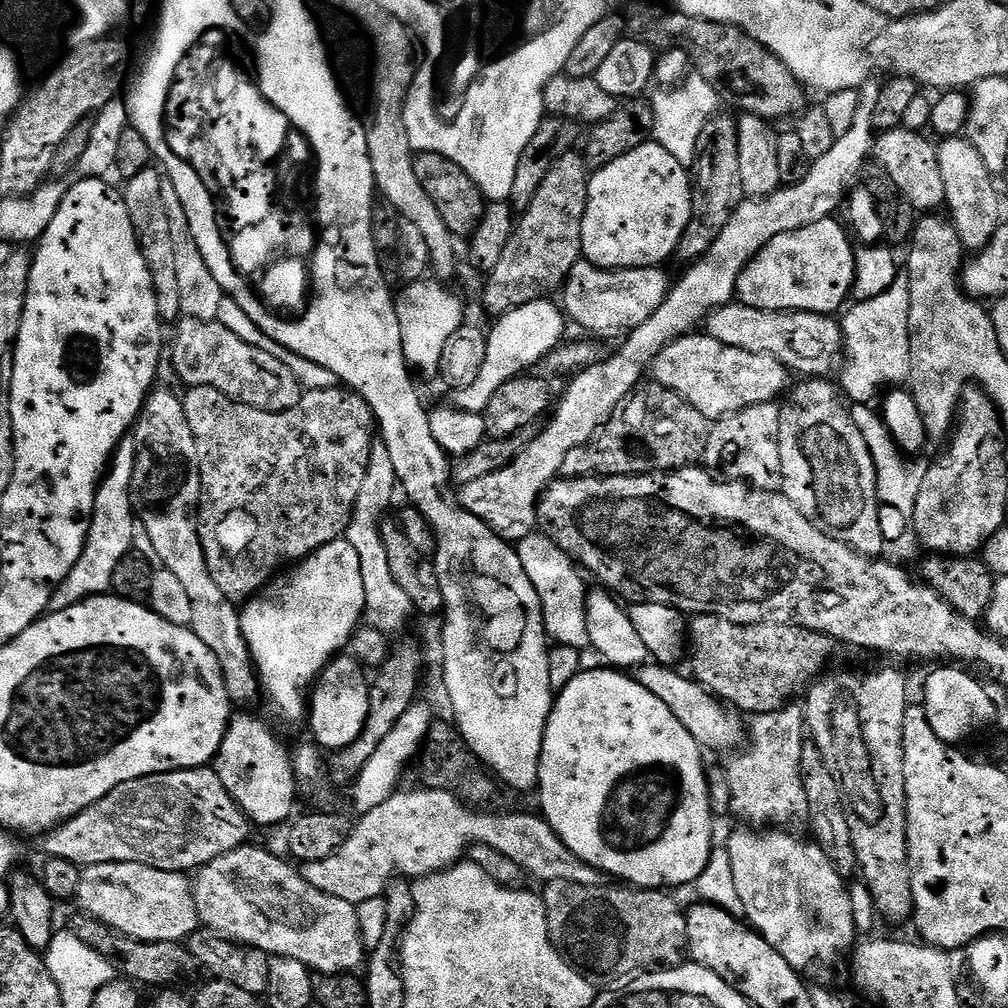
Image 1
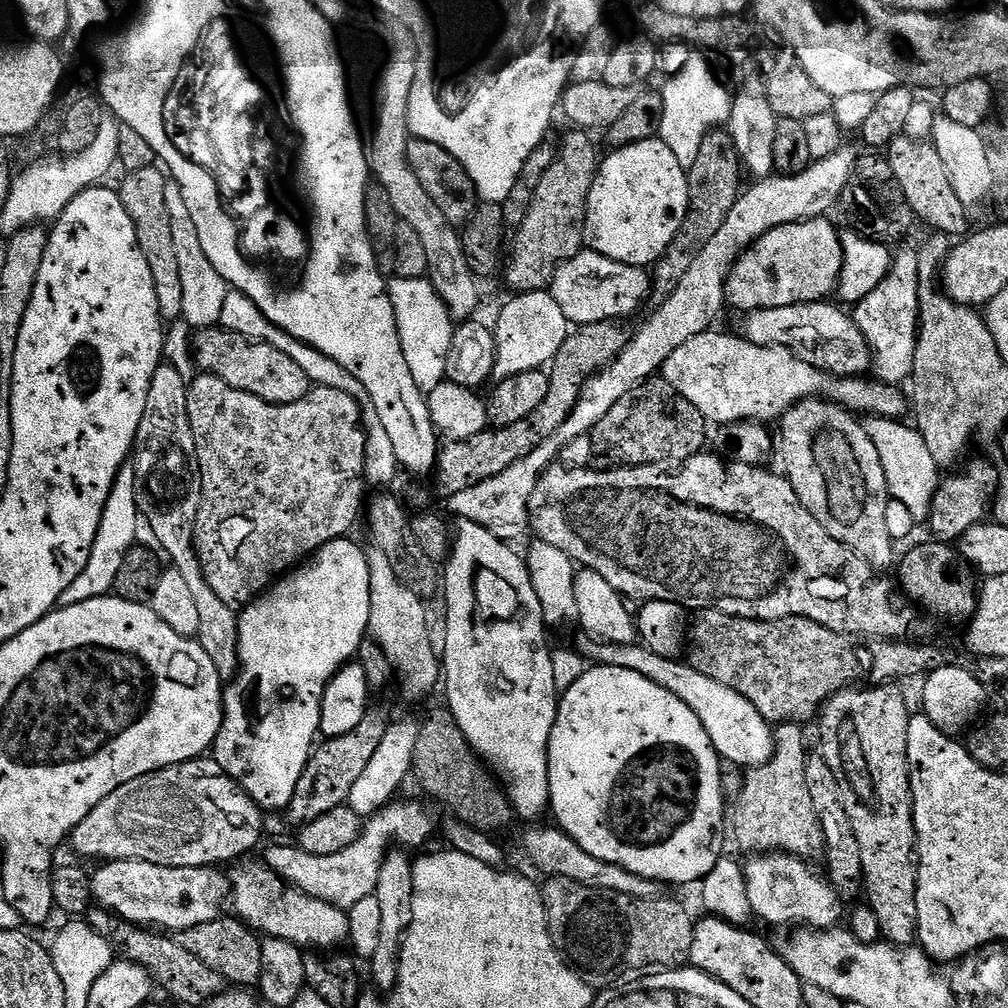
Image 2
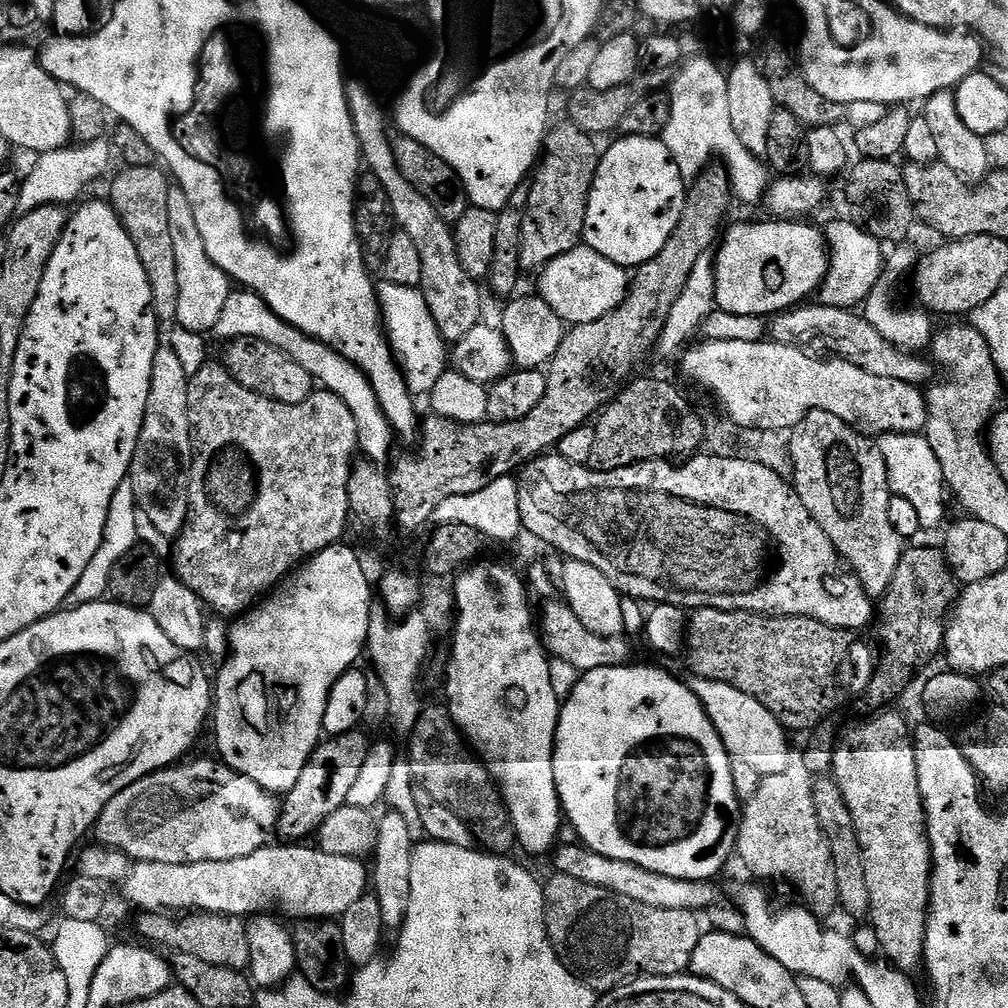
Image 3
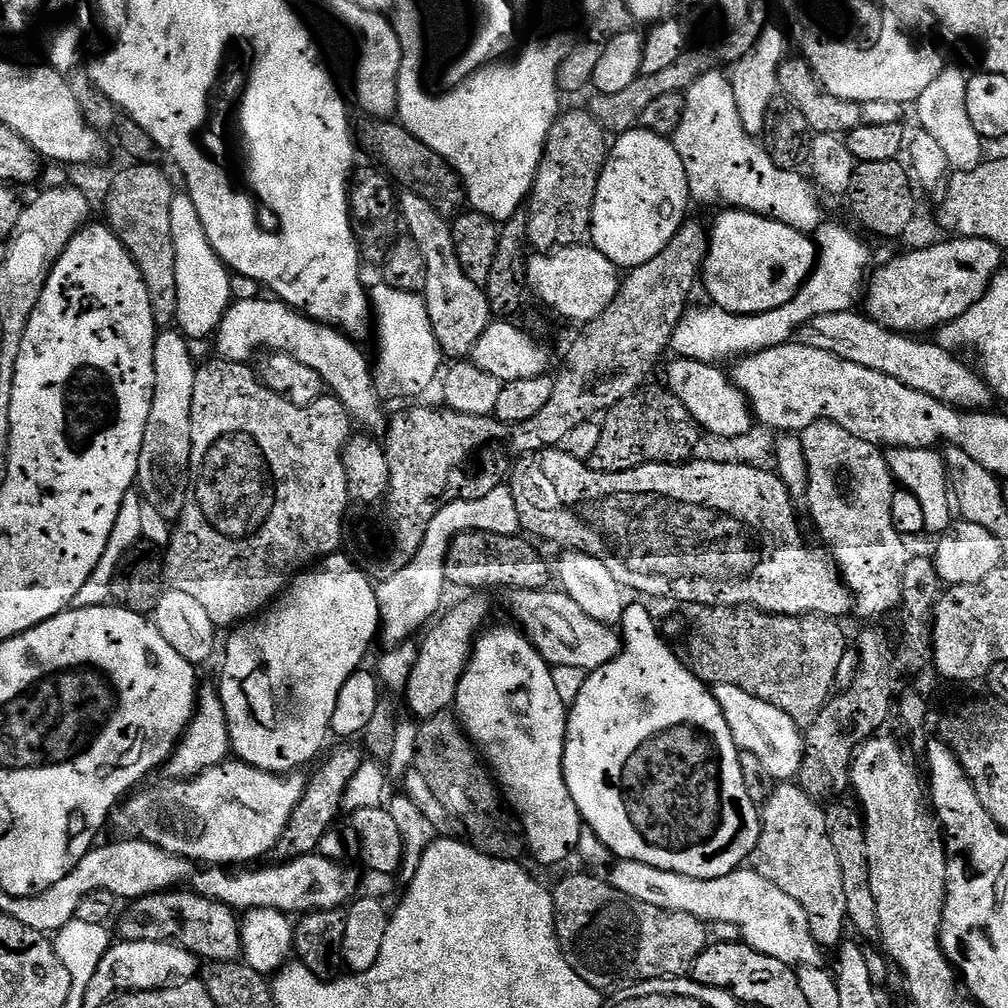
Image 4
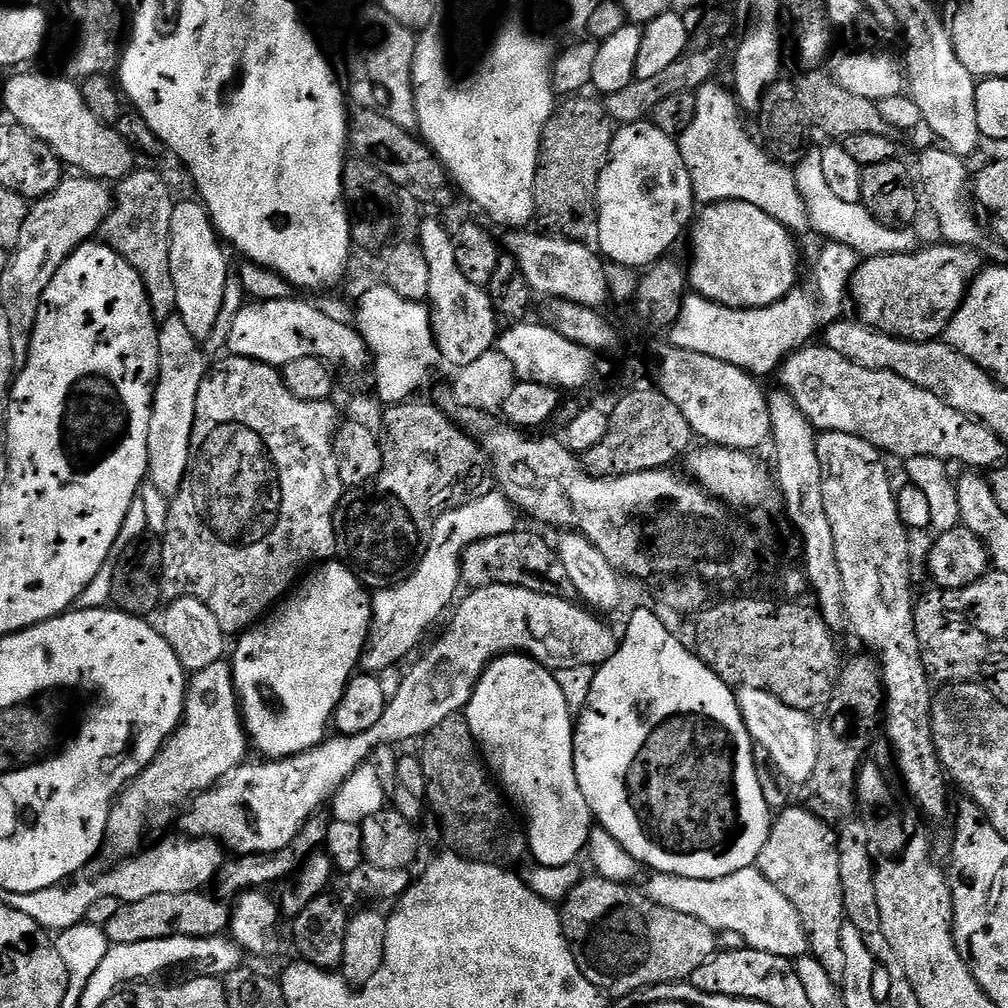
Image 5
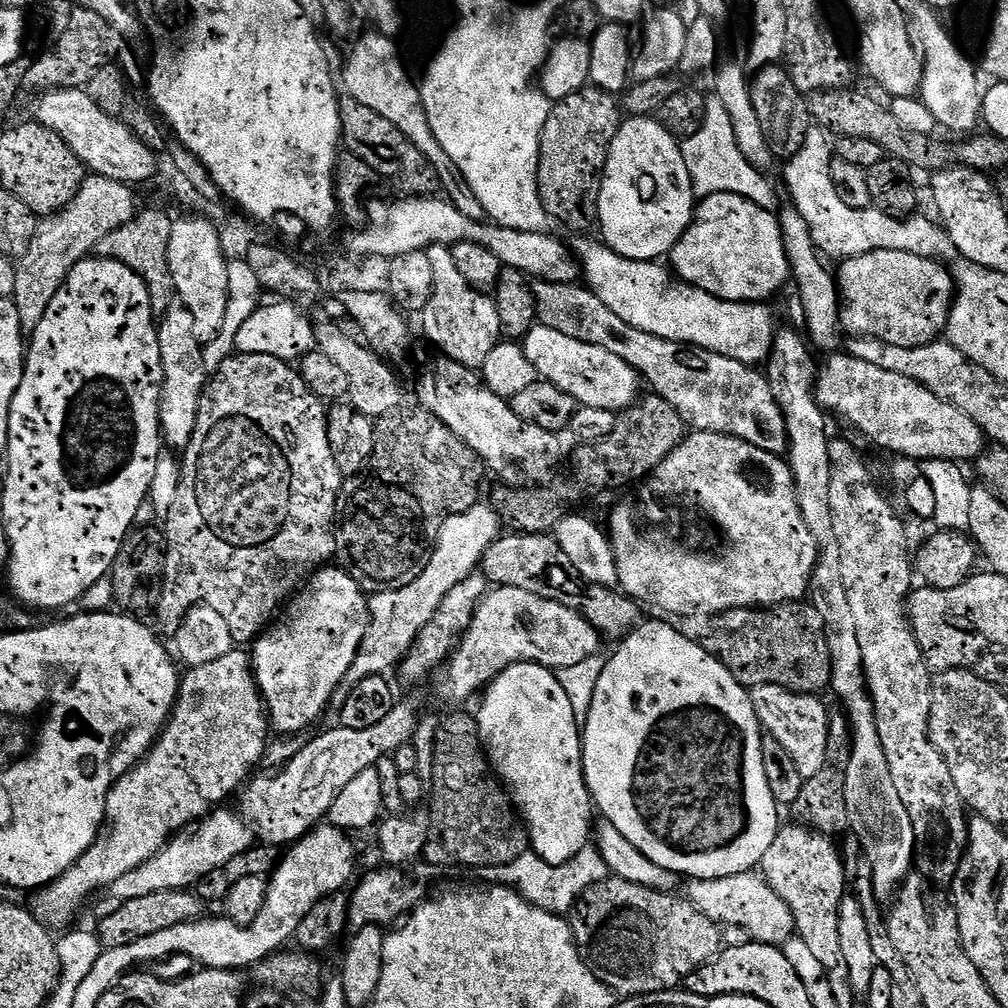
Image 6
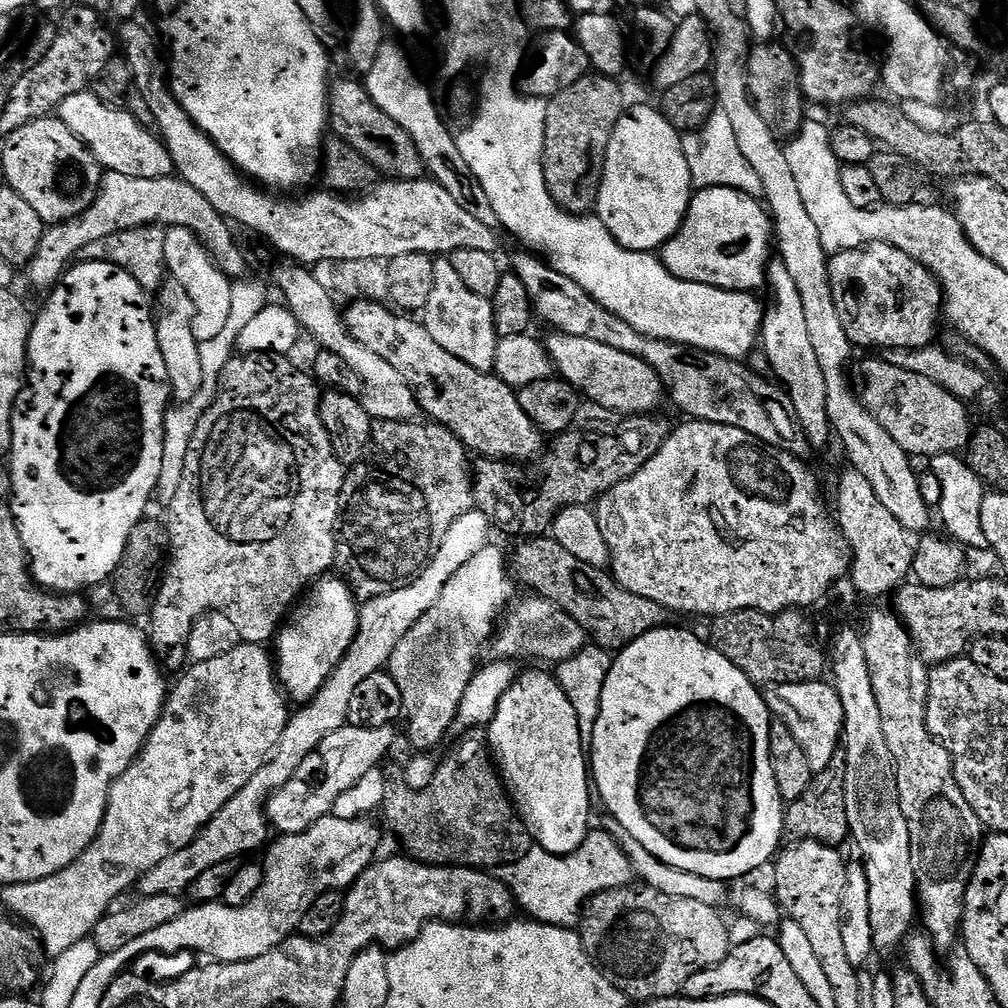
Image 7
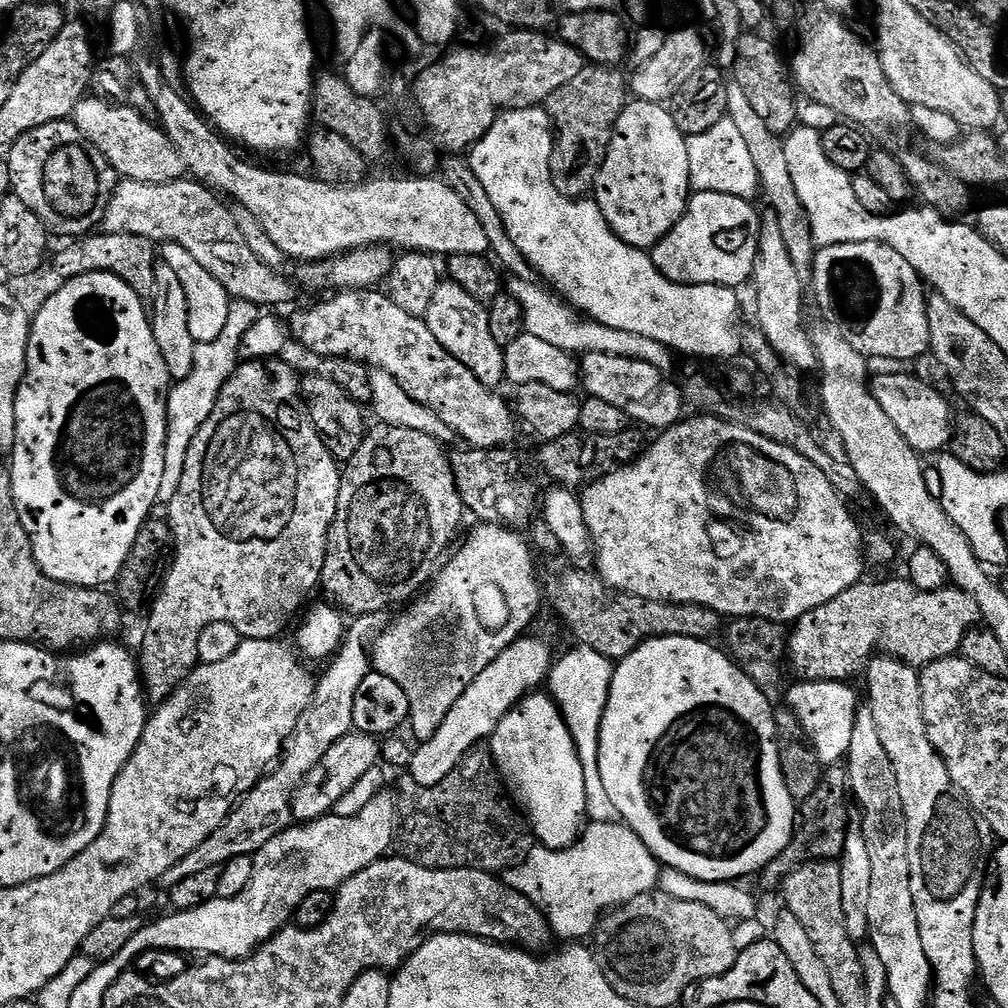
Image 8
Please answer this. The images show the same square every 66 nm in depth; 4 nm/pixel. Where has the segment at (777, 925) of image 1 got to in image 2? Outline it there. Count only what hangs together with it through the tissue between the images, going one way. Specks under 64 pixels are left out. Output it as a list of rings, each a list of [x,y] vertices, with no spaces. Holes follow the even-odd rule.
[[[787,852],[756,854],[749,864],[743,865],[744,882],[753,917],[768,924],[792,924],[827,930],[841,923],[840,912],[836,909],[838,897],[832,885],[823,875],[812,869],[811,863],[799,856],[790,856]]]

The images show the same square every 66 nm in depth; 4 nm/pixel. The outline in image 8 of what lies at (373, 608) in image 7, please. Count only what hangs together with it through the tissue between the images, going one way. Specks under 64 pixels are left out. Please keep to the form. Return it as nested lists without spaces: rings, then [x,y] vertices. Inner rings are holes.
[[[380,614],[372,616],[355,617],[347,625],[344,643],[340,645],[340,651],[331,657],[328,669],[324,672],[324,677],[319,677],[316,693],[312,699],[312,704],[302,714],[294,734],[284,745],[283,753],[278,763],[267,774],[260,777],[258,783],[245,792],[240,797],[232,813],[194,850],[194,854],[186,854],[178,866],[170,866],[166,874],[162,874],[159,883],[165,889],[172,889],[182,882],[182,878],[191,878],[202,870],[210,870],[210,866],[223,868],[234,858],[239,856],[256,855],[270,838],[274,838],[279,832],[285,832],[293,823],[292,799],[296,793],[296,788],[322,762],[326,750],[334,746],[349,732],[353,731],[354,722],[354,694],[358,694],[358,686],[362,686],[362,678],[366,678],[370,671],[370,649],[377,636],[386,627],[385,617]]]

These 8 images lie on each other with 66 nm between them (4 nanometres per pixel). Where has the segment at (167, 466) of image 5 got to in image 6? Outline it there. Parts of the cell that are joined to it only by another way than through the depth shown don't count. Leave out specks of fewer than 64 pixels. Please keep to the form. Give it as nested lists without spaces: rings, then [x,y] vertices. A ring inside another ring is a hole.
[[[174,302],[163,309],[158,320],[158,342],[162,354],[164,387],[160,389],[160,431],[165,445],[177,450],[188,447],[194,434],[196,415],[200,409],[200,400],[204,397],[206,369],[204,349],[198,338],[194,338],[194,314],[185,304]]]

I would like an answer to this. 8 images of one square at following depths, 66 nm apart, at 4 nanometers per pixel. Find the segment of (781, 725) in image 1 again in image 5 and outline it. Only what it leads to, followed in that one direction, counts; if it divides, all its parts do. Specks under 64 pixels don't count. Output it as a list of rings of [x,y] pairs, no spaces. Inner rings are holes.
[[[785,807],[773,819],[766,846],[762,846],[758,867],[767,880],[774,882],[774,886],[778,886],[778,890],[782,890],[786,898],[790,898],[790,906],[798,910],[802,918],[802,926],[808,935],[808,952],[820,963],[822,970],[830,974],[833,982],[840,985],[846,974],[846,961],[842,954],[842,926],[846,922],[846,917],[842,894],[842,870],[838,866],[837,833],[829,821],[819,820],[813,812],[808,811],[807,807],[799,807]]]

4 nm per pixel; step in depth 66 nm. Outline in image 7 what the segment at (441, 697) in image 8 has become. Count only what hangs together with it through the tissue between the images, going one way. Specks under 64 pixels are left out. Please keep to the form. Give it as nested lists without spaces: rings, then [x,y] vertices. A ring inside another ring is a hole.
[[[494,546],[478,550],[478,554],[474,554],[474,558],[470,558],[470,562],[466,562],[466,566],[462,566],[462,570],[458,570],[458,574],[450,578],[450,582],[446,582],[438,602],[434,602],[434,606],[430,606],[430,610],[422,614],[422,618],[418,618],[414,626],[410,626],[406,638],[402,638],[402,642],[398,642],[398,646],[392,651],[386,671],[394,678],[402,694],[404,716],[408,720],[406,735],[417,753],[431,753],[431,748],[438,747],[443,742],[444,735],[453,731],[462,694],[466,694],[466,686],[470,686],[481,663],[480,644],[489,643],[498,624],[498,613],[513,603],[512,588],[514,589],[514,584],[510,579],[510,564],[506,559],[506,552],[504,556],[503,550]]]

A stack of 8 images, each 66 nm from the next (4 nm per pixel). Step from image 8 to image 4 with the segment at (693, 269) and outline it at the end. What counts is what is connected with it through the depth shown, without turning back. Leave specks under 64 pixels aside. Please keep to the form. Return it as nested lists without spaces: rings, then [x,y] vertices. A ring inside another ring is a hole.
[[[739,210],[721,211],[716,225],[711,225],[708,238],[708,257],[702,269],[702,288],[708,291],[713,305],[739,316],[753,316],[778,306],[786,306],[808,280],[818,259],[818,245],[809,233],[799,232],[777,220]]]

